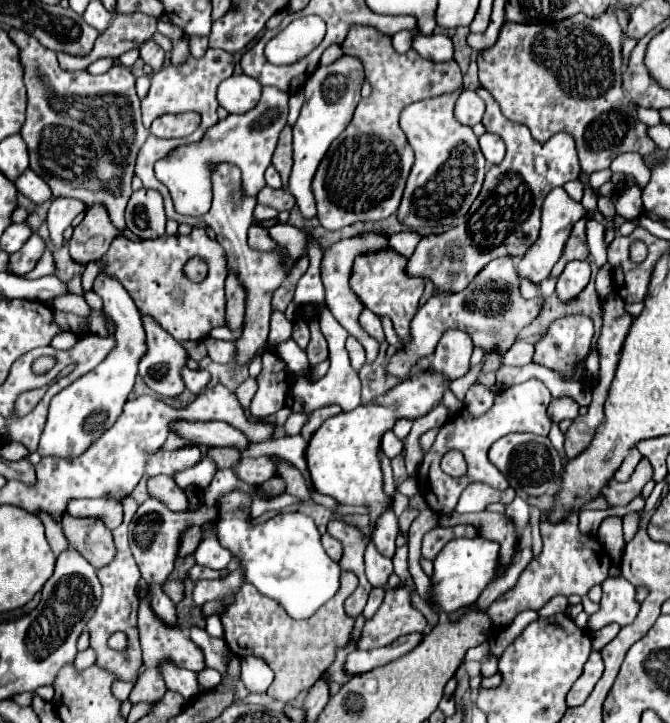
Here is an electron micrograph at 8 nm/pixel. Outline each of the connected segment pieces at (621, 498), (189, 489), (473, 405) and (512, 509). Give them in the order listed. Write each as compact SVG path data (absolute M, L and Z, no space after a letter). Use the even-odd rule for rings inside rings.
M642 458L628 482L616 482L616 480L608 482L602 490L602 496L608 500L610 506L626 506L642 492L648 480L652 480L652 466L648 458Z
M186 486L184 492L186 492L188 504L190 504L188 510L198 510L204 504L204 490L202 488L198 488L198 486Z
M472 384L472 388L466 392L464 404L474 416L480 416L480 414L484 414L484 410L488 410L492 406L492 400L496 398L496 394L498 394L498 388Z
M516 496L508 506L506 506L506 514L510 514L510 518L514 518L514 522L520 526L520 530L522 528L526 528L526 524L528 524L528 504L526 504L526 500L522 500L520 496Z

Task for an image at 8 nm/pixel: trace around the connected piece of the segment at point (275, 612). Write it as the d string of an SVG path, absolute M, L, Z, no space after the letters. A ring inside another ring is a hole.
M342 572L342 584L336 596L306 620L290 618L278 602L262 596L252 584L244 584L238 590L234 604L222 614L224 638L236 656L244 658L254 654L266 660L274 672L274 682L266 692L270 698L290 702L302 690L310 690L312 684L328 670L328 666L334 662L336 648L350 640L354 628L354 620L344 612L344 600L356 590L356 584L358 580L354 574Z

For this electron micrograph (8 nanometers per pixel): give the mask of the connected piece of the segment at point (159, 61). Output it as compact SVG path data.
M148 40L140 46L140 58L144 60L144 64L148 64L156 72L164 64L164 50L154 40Z

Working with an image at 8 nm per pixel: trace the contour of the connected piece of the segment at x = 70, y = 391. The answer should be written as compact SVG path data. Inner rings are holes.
M100 272L94 282L94 292L104 300L104 314L114 324L116 346L112 354L108 354L108 358L100 362L100 366L96 366L96 370L90 370L86 376L78 378L52 398L48 422L38 444L40 456L76 458L84 450L88 450L88 446L96 438L100 438L100 434L104 434L104 430L108 430L122 414L122 406L134 388L140 358L146 354L146 334L142 326L142 316L124 286Z

